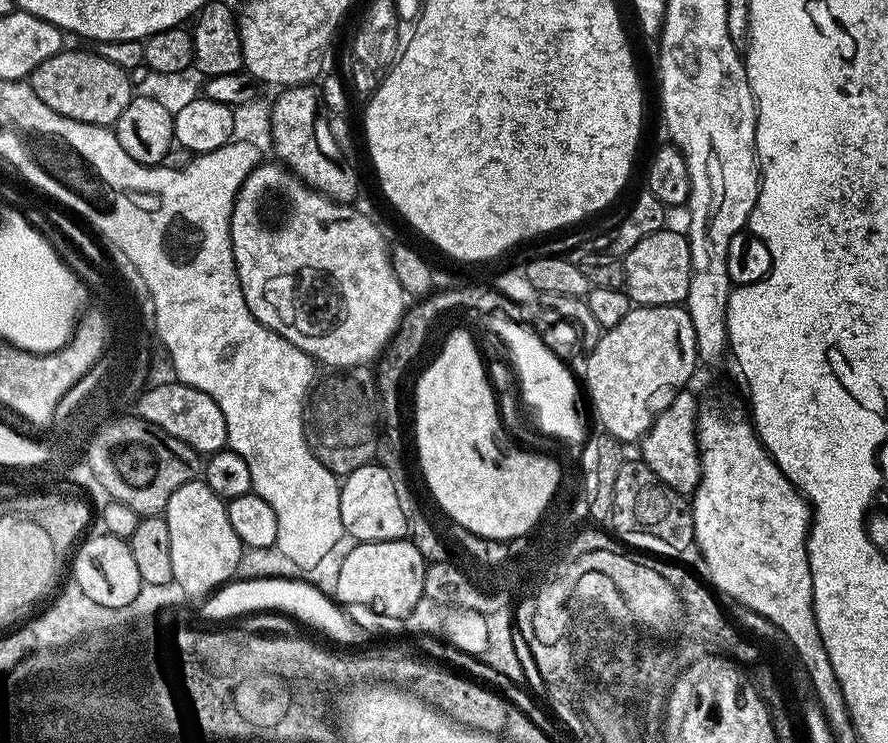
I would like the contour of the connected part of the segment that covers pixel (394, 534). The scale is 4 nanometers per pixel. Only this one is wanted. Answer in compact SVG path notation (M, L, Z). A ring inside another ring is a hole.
M379 462L358 466L349 476L343 477L340 486L340 513L345 533L356 542L386 542L402 540L408 536L406 514L398 503L394 490L394 478Z

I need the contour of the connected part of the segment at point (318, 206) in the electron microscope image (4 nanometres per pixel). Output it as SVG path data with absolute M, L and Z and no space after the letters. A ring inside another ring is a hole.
M271 163L257 164L256 169L246 178L246 182L242 182L232 211L232 249L234 250L236 273L240 279L242 294L246 298L246 306L250 306L250 314L254 314L254 318L258 322L262 322L282 338L294 342L294 346L301 348L306 355L312 357L313 361L319 362L321 365L323 365L322 363L329 364L329 369L343 370L371 365L387 348L389 340L396 333L400 319L404 317L406 311L406 303L404 304L406 294L402 290L398 278L394 278L389 245L387 243L384 245L384 236L380 233L379 226L366 213L352 208L356 206L348 202L332 200L328 196L314 191L307 184L302 183L293 172L289 172L283 164Z

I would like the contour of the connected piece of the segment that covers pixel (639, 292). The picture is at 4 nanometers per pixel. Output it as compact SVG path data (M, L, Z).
M665 226L660 232L650 234L650 238L642 238L634 250L622 257L624 261L624 291L628 293L633 305L641 308L657 308L658 306L680 306L688 299L690 290L690 246L687 235L683 231L671 232Z

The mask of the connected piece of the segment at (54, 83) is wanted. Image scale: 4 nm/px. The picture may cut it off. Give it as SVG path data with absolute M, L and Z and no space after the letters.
M70 48L46 58L46 62L32 71L30 83L34 94L38 94L54 114L62 114L62 118L101 126L115 125L134 95L130 72L100 55L99 51L83 52L80 48Z

